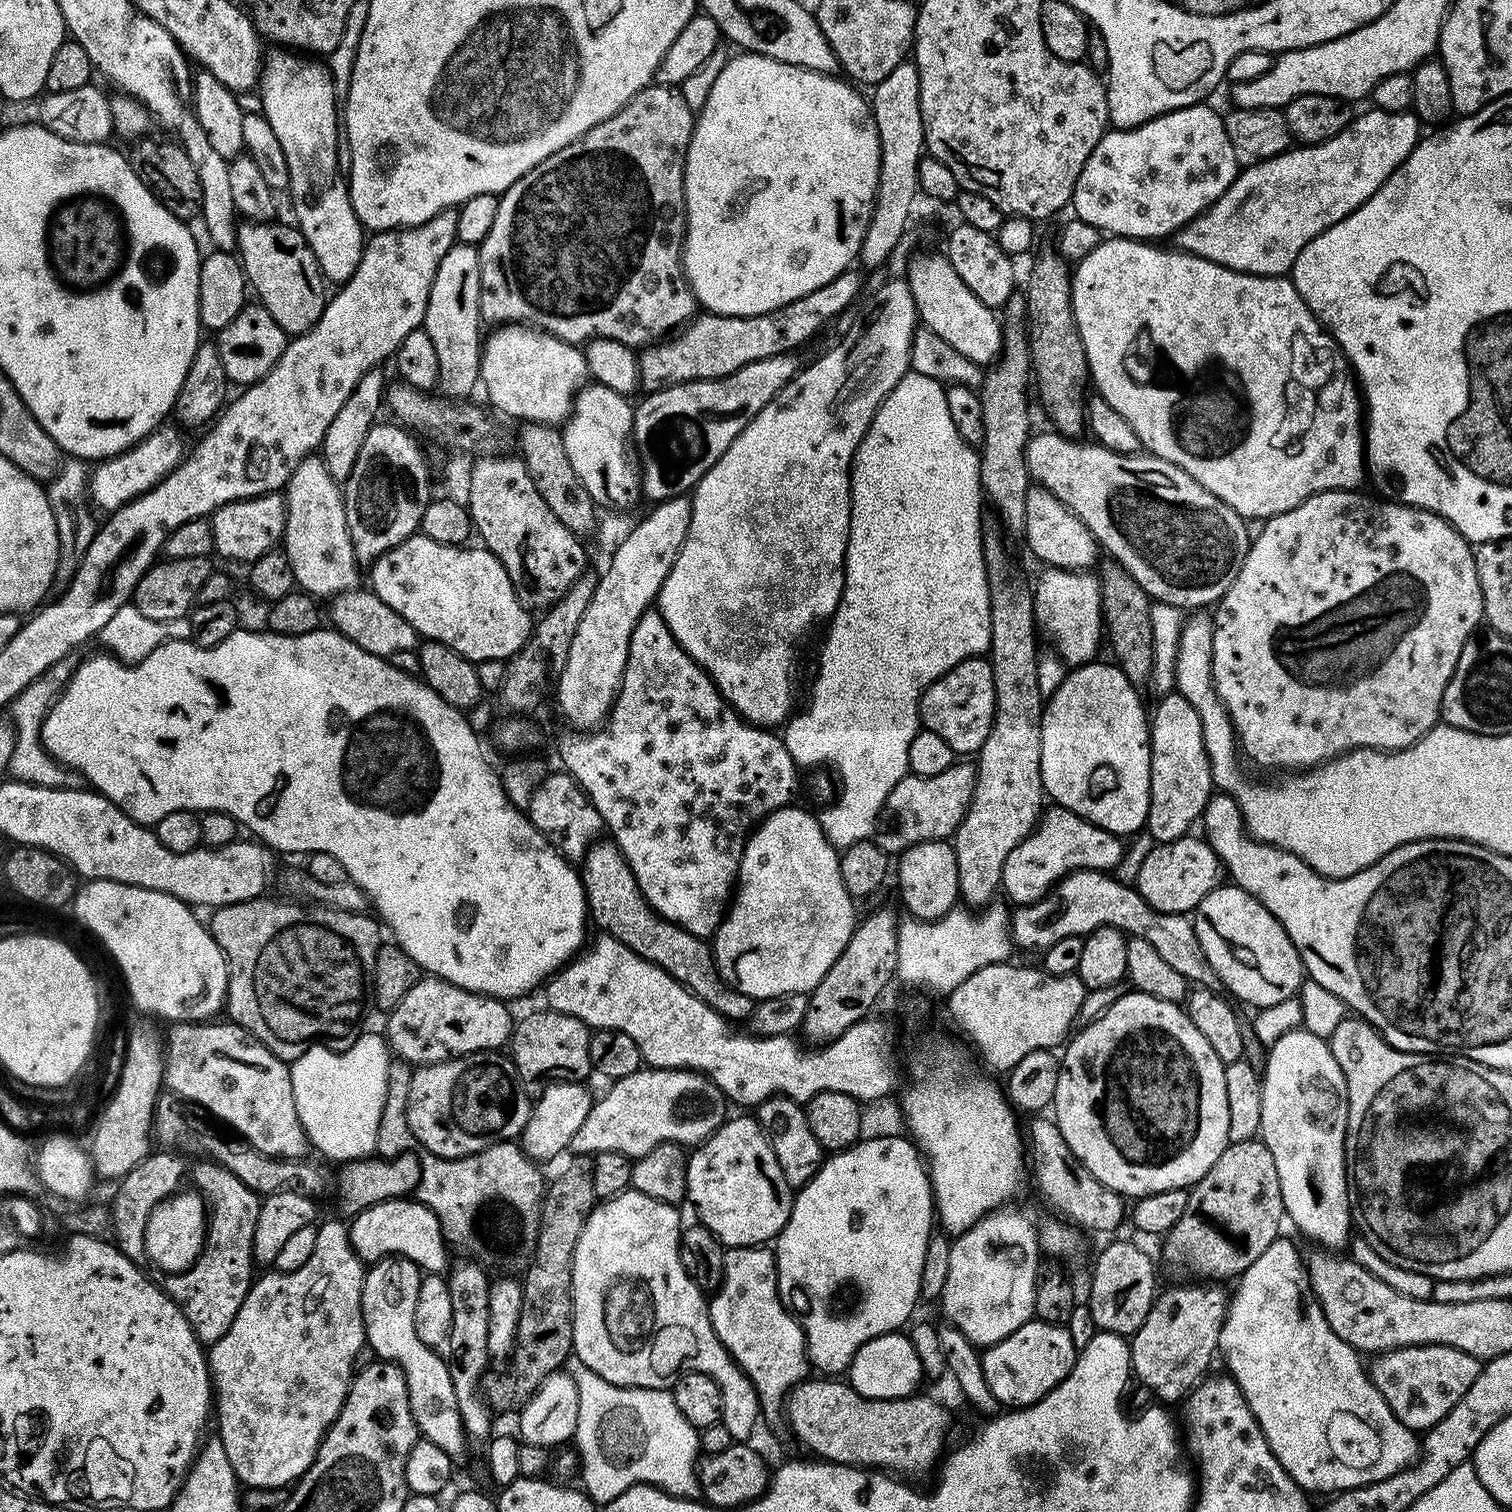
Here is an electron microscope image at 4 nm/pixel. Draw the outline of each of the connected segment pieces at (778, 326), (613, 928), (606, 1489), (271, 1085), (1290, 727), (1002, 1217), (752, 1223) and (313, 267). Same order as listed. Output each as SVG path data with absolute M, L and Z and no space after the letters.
M845 270L830 282L823 284L818 290L797 300L792 300L790 303L774 309L773 312L763 312L760 316L697 315L687 327L668 338L673 338L673 340L665 339L663 342L653 343L641 351L644 353L638 356L639 387L644 387L643 391L651 394L660 391L661 388L668 388L671 384L685 384L687 380L722 380L747 364L753 364L783 352L795 353L799 344L804 344L811 336L818 335L835 316L842 315L851 306L852 299L860 292L860 276L852 271Z
M600 838L588 845L582 861L582 879L584 899L588 901L588 916L596 919L601 933L613 936L644 960L666 970L666 974L684 985L697 1000L709 1004L729 1021L742 1022L752 1015L754 1001L737 992L735 987L722 983L710 955L709 945L701 937L692 935L653 912L648 901L641 896L630 866L611 839Z
M569 1359L566 1365L568 1375L574 1378L574 1382L578 1386L578 1426L574 1437L575 1451L578 1453L578 1473L584 1479L582 1484L583 1491L587 1493L589 1499L596 1501L600 1496L608 1496L610 1499L618 1498L618 1494L622 1494L628 1488L633 1488L635 1484L650 1484L661 1488L664 1492L669 1492L672 1496L683 1496L692 1498L698 1492L698 1455L701 1451L700 1433L698 1429L690 1422L686 1422L686 1418L682 1414L682 1410L678 1410L678 1402L674 1402L671 1391L667 1387L663 1388L623 1388L617 1384L606 1382L606 1378L602 1378L598 1374L594 1374L594 1370L590 1370L580 1360Z
M176 1022L171 1025L172 1028L166 1032L166 1047L164 1050L164 1084L169 1088L181 1101L193 1100L196 1104L201 1104L208 1112L213 1112L220 1120L225 1120L233 1128L237 1137L243 1138L260 1152L267 1156L283 1156L285 1158L300 1158L305 1155L304 1151L309 1151L308 1136L304 1133L302 1122L298 1118L298 1110L294 1106L294 1086L292 1085L292 1073L289 1065L281 1060L275 1052L266 1044L260 1043L247 1028L235 1023L212 1024L216 1022Z
M1329 490L1319 492L1310 497L1306 502L1294 506L1294 510L1283 512L1277 516L1271 516L1264 521L1264 529L1257 540L1251 541L1246 558L1242 562L1242 570L1238 570L1238 578L1226 590L1226 594L1218 601L1212 616L1212 685L1216 691L1216 697L1224 703L1224 709L1232 720L1232 730L1236 733L1238 748L1244 752L1260 768L1288 768L1284 770L1307 770L1315 768L1317 764L1325 764L1328 760L1335 760L1338 756L1352 751L1354 748L1378 748L1381 750L1399 750L1408 748L1411 744L1417 744L1423 736L1435 728L1441 719L1440 707L1446 686L1458 666L1458 658L1462 654L1462 646L1481 627L1484 620L1484 603L1482 602L1482 586L1478 582L1476 573L1476 558L1473 545L1464 539L1462 534L1450 522L1446 522L1437 512L1427 512L1421 508L1413 508L1411 504L1399 502L1387 502L1388 504L1375 504L1368 496L1363 496L1360 490Z
M1001 1206L986 1213L951 1241L950 1270L946 1270L946 1284L942 1286L938 1301L938 1307L944 1311L943 1319L966 1334L969 1342L980 1350L1002 1342L1002 1338L1018 1330L1018 1326L1034 1316L1034 1294L1041 1267L1042 1246L1038 1241L1037 1227L1033 1227L1022 1213L1008 1207L1012 1206Z
M751 1115L732 1119L725 1119L711 1136L691 1149L684 1169L684 1186L687 1203L692 1203L696 1211L695 1219L711 1230L721 1245L750 1248L775 1241L780 1235L792 1209L793 1193L755 1119Z
M244 222L236 229L236 247L242 257L245 277L258 295L259 303L278 322L289 337L308 332L324 313L326 277L320 269L314 250L306 242L299 228L288 224Z

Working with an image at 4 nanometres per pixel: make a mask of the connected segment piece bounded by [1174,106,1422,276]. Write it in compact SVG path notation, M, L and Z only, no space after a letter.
M1369 107L1369 112L1364 112L1355 117L1351 124L1347 124L1342 131L1334 138L1330 138L1321 144L1309 144L1307 146L1293 146L1287 152L1278 154L1269 160L1257 160L1249 163L1248 169L1241 171L1237 175L1236 181L1232 183L1227 190L1223 192L1210 207L1207 208L1201 216L1195 216L1184 228L1175 233L1175 247L1182 252L1189 252L1192 256L1198 258L1206 258L1210 262L1214 262L1223 268L1229 268L1235 272L1245 272L1251 276L1283 276L1291 273L1294 262L1298 258L1298 254L1306 247L1310 241L1322 234L1330 226L1334 226L1338 222L1342 222L1342 218L1346 218L1354 210L1358 210L1358 206L1362 206L1370 199L1376 191L1390 178L1390 174L1394 174L1394 170L1398 170L1404 163L1406 157L1416 149L1417 144L1422 139L1422 122L1416 117L1415 112L1409 110L1407 112L1387 112L1381 108Z

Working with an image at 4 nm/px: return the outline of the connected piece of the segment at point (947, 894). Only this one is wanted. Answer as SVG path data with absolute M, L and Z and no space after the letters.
M927 840L910 845L899 853L900 865L895 865L894 876L900 883L900 900L909 917L914 920L937 920L958 904L960 883L957 880L956 855L949 843L942 840Z

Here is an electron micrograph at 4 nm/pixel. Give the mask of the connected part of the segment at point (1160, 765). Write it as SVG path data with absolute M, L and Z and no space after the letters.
M1177 692L1165 693L1160 700L1149 719L1151 802L1146 831L1153 841L1164 843L1177 840L1191 831L1192 822L1203 815L1214 785L1197 710Z

